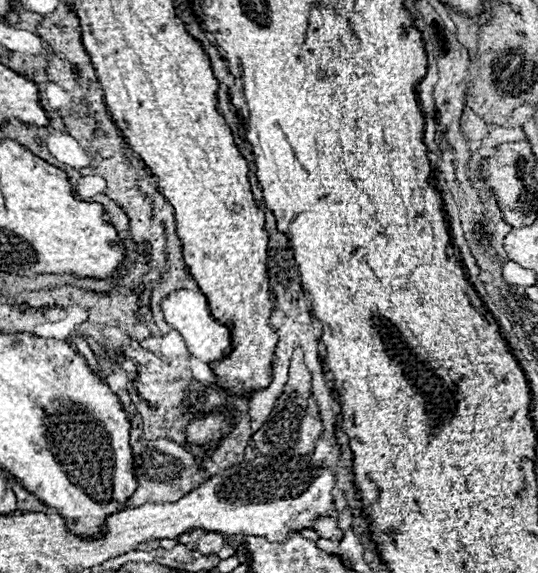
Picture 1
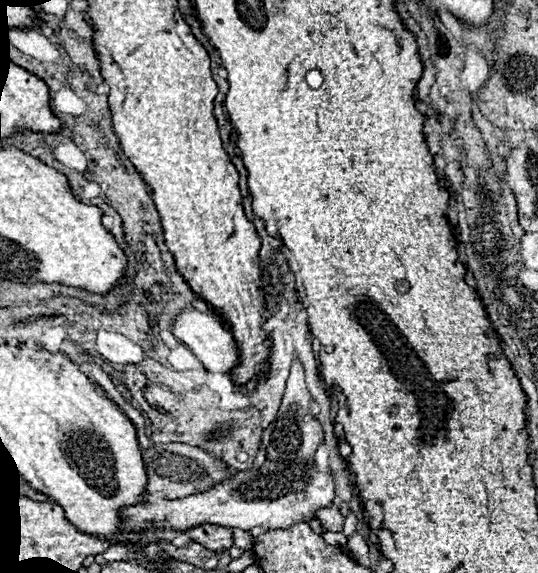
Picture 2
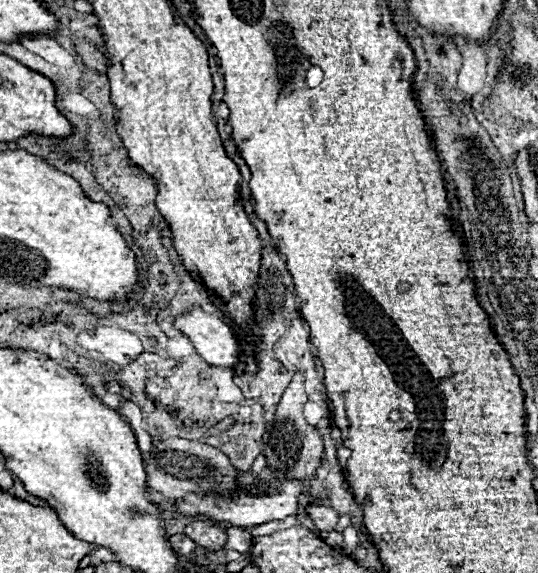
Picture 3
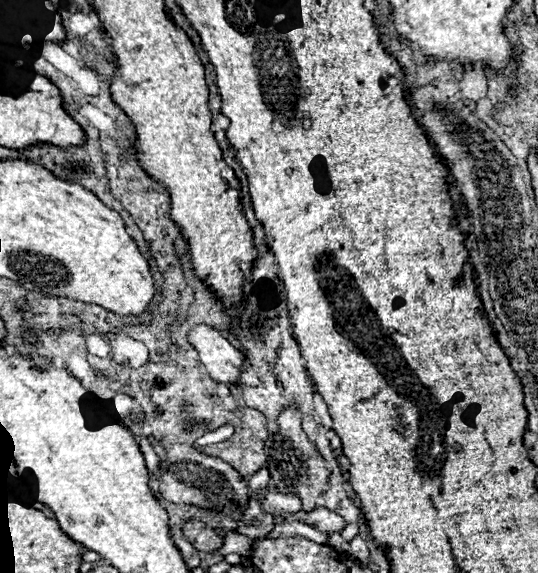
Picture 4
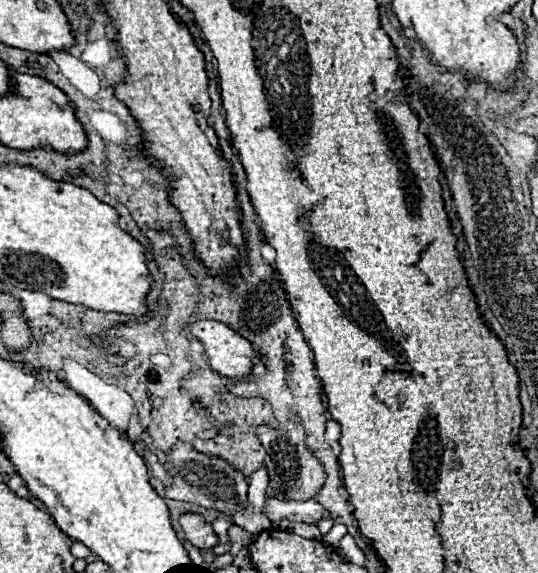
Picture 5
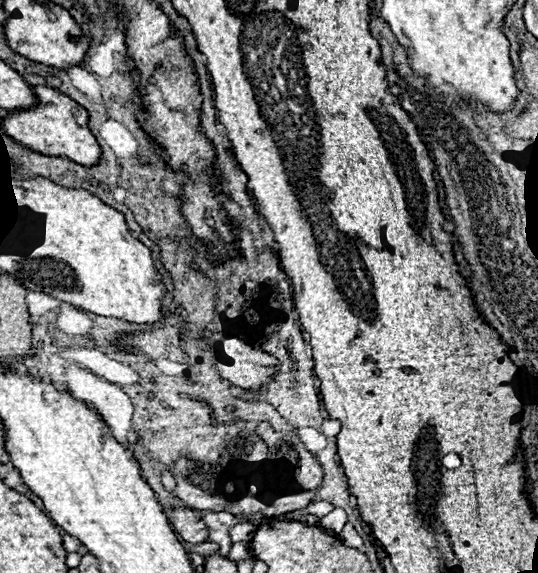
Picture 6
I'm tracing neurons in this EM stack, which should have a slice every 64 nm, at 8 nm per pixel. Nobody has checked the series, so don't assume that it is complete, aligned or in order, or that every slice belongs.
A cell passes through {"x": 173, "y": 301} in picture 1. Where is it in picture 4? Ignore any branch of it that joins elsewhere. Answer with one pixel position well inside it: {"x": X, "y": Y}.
{"x": 224, "y": 363}

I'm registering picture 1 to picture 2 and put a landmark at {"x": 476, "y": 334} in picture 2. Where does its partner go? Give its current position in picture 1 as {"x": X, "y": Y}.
{"x": 477, "y": 329}

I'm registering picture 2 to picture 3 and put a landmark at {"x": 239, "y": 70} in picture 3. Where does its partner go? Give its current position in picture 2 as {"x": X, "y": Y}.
{"x": 241, "y": 73}

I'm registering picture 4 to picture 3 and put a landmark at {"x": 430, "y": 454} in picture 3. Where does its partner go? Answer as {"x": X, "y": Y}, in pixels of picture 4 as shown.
{"x": 433, "y": 458}

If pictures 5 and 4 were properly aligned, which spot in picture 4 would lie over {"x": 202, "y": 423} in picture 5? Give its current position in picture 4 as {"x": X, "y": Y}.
{"x": 201, "y": 429}

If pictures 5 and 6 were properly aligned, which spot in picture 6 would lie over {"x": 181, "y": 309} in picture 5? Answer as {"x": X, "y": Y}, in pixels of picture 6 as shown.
{"x": 185, "y": 315}

